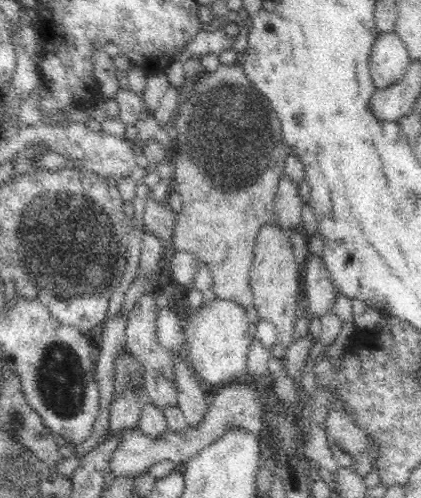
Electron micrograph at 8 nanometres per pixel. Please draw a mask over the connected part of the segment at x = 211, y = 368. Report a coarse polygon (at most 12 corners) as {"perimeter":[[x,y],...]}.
{"perimeter":[[218,298],[183,316],[188,365],[210,390],[241,380],[246,308]]}

